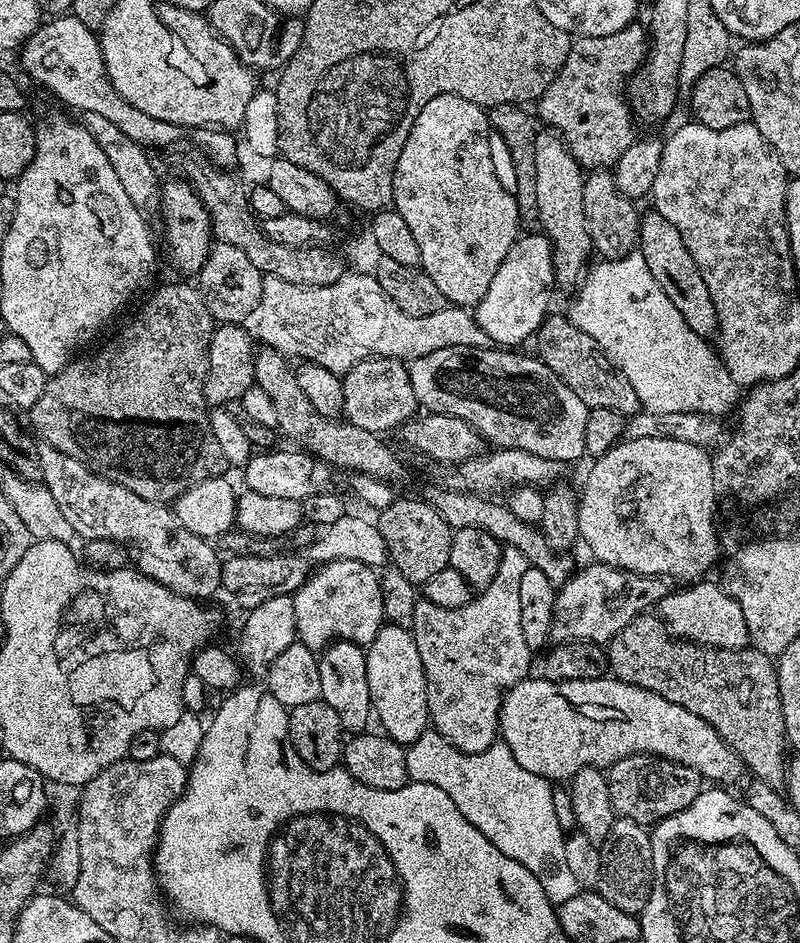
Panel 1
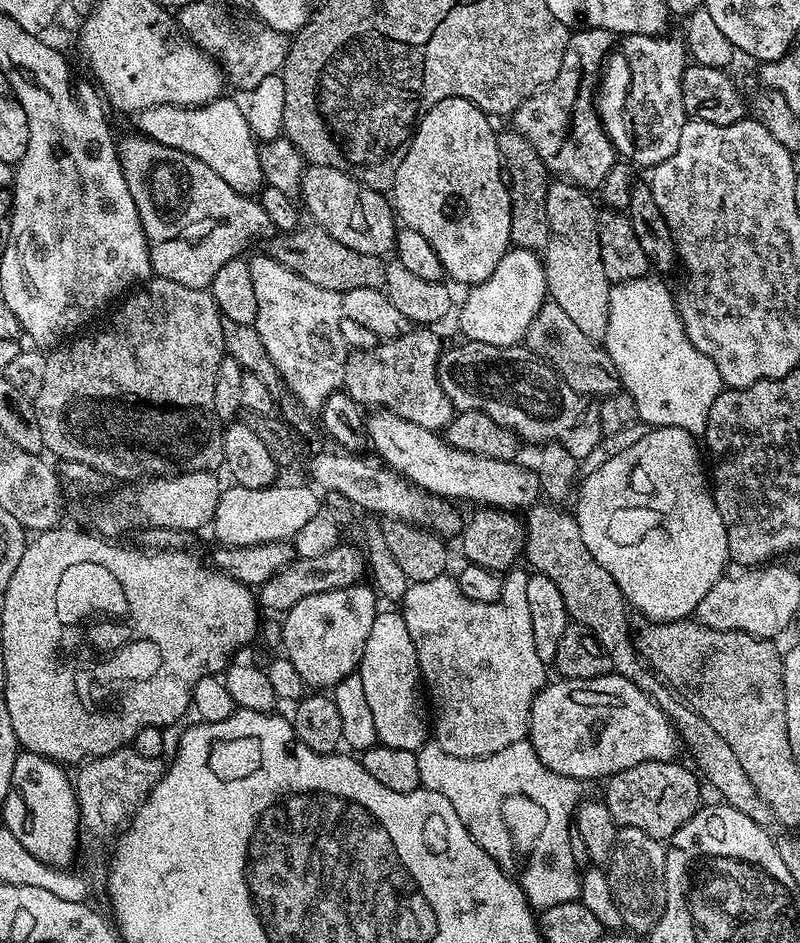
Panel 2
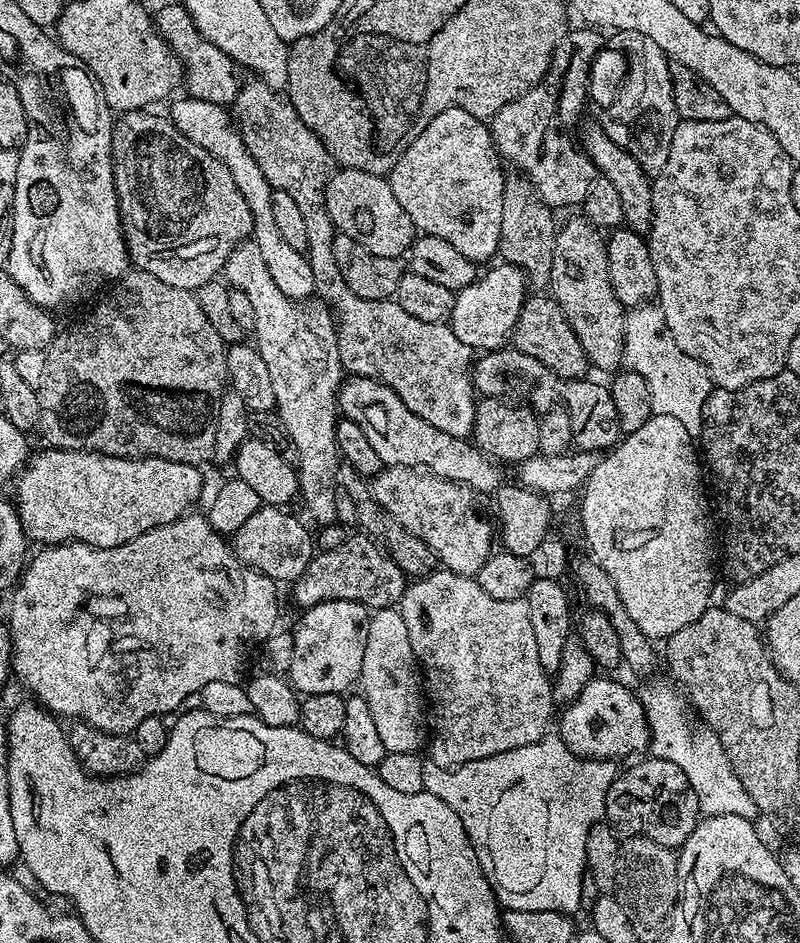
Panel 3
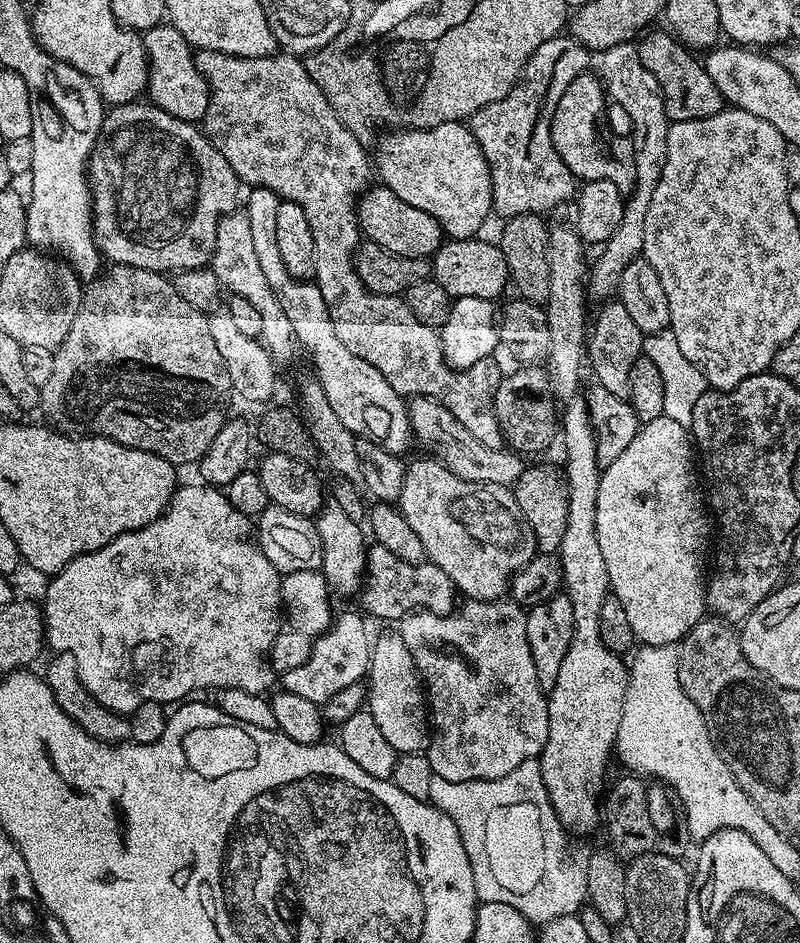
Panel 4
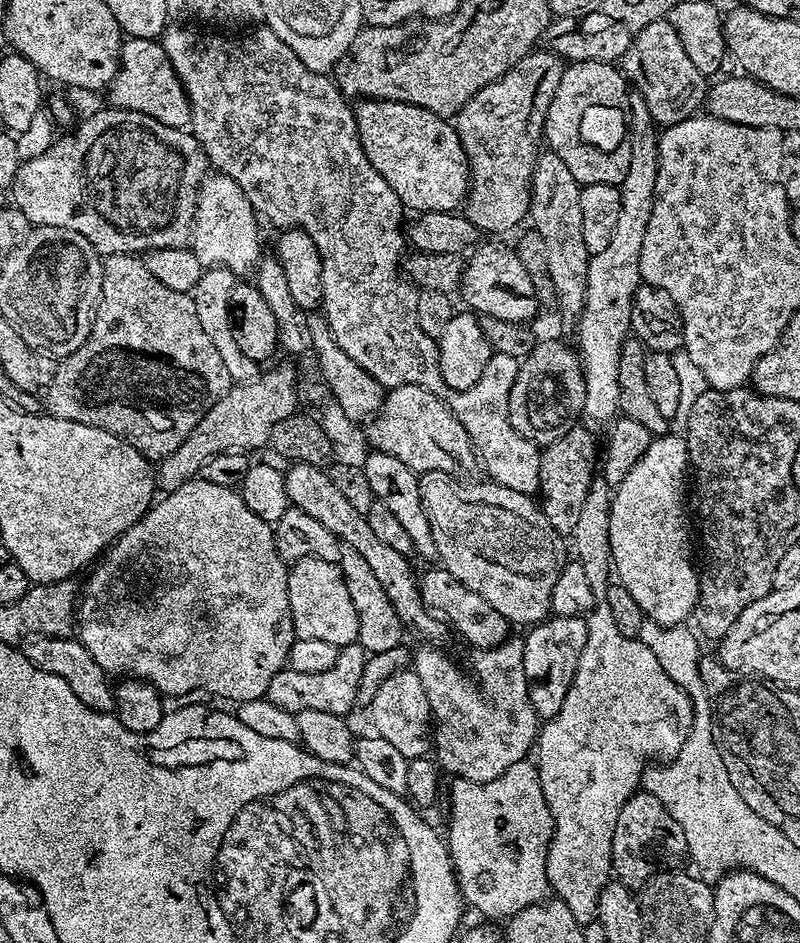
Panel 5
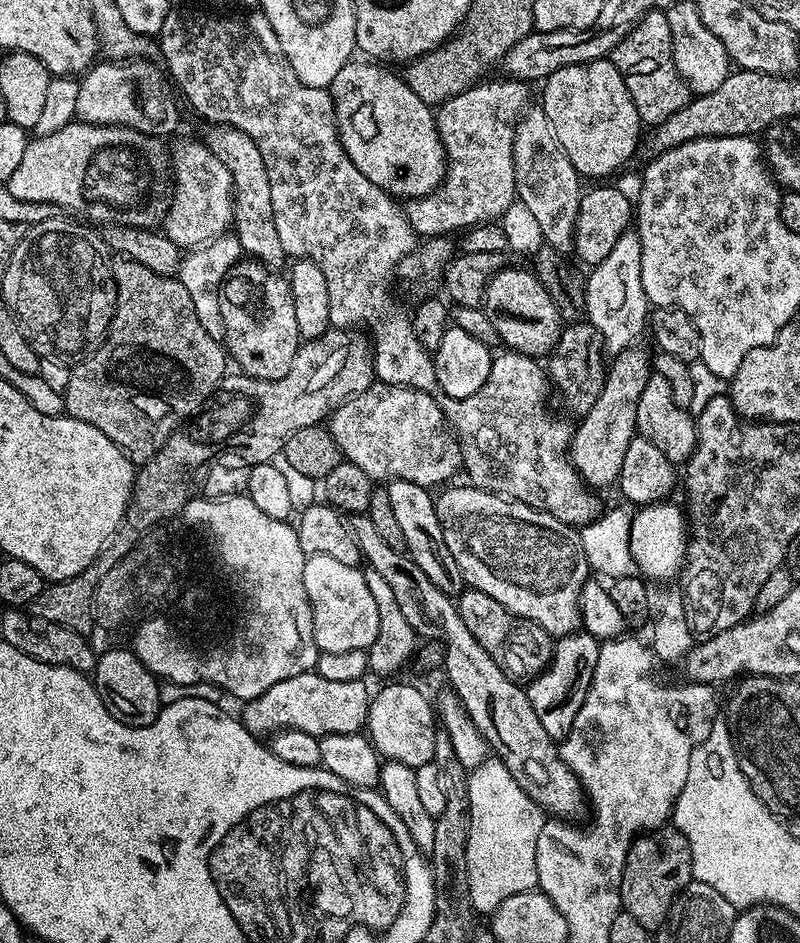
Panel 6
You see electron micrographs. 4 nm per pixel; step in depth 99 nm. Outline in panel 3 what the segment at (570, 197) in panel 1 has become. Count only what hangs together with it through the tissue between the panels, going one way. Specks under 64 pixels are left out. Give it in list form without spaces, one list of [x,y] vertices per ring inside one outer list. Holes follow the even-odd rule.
[[[576,214],[559,225],[548,284],[552,299],[560,303],[560,309],[564,311],[578,342],[582,342],[589,365],[600,372],[615,373],[624,364],[626,309],[618,302],[614,286],[610,286],[605,237],[601,229],[584,219],[583,215]]]

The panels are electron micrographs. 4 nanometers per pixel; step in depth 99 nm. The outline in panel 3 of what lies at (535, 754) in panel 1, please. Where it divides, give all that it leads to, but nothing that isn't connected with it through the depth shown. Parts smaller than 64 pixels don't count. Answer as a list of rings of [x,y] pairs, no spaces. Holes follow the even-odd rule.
[[[589,680],[587,686],[576,695],[576,699],[563,705],[564,713],[559,713],[558,735],[562,743],[584,760],[615,760],[620,756],[635,757],[649,747],[648,719],[635,691],[631,692],[616,680]]]

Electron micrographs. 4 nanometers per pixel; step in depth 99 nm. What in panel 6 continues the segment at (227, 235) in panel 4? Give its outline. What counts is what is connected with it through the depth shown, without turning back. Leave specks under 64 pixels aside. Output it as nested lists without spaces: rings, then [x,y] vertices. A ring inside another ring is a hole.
[[[184,140],[170,152],[172,199],[162,231],[181,250],[192,250],[209,240],[225,235],[233,227],[232,175],[219,158],[208,149],[207,143]]]

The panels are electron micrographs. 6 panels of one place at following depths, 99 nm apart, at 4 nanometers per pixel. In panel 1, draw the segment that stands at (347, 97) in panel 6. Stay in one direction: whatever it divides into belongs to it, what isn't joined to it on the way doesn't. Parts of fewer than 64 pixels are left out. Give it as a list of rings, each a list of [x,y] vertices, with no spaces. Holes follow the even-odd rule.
[[[438,94],[422,106],[410,134],[406,138],[406,146],[402,146],[402,154],[398,158],[398,166],[394,170],[394,190],[392,191],[392,204],[394,211],[402,214],[406,226],[410,226],[410,234],[418,244],[421,255],[419,267],[424,275],[434,282],[434,286],[444,295],[445,301],[449,305],[458,308],[475,309],[482,298],[486,298],[486,290],[490,287],[490,281],[494,279],[494,274],[498,274],[498,266],[510,254],[510,246],[514,246],[517,236],[521,235],[520,228],[520,208],[516,205],[516,200],[504,189],[504,184],[500,181],[500,176],[496,173],[496,160],[492,157],[492,144],[488,141],[490,137],[490,125],[488,113],[485,109],[478,107],[474,102],[466,102],[466,98],[458,98],[458,94]]]

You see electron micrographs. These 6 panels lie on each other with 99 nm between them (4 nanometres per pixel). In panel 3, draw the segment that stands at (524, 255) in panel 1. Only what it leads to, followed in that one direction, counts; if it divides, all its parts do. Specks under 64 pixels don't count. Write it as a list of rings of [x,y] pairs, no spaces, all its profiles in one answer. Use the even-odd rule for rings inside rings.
[[[496,262],[492,266],[485,276],[484,273],[477,275],[472,284],[456,292],[450,327],[458,342],[473,350],[495,350],[505,347],[509,343],[518,314],[526,299],[525,278],[514,265]]]

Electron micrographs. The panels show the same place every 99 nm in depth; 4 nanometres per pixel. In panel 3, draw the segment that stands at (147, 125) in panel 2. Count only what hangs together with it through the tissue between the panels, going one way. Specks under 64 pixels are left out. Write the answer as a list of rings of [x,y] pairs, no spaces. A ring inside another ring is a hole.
[[[187,94],[181,96],[181,100],[171,101],[171,104],[173,103],[172,113],[170,113],[172,125],[182,134],[186,134],[190,142],[198,142],[202,150],[214,154],[214,158],[218,158],[218,162],[222,162],[222,166],[230,170],[234,183],[242,193],[242,198],[246,198],[246,206],[250,208],[251,243],[258,246],[258,254],[262,254],[262,259],[266,262],[266,270],[270,270],[270,278],[274,278],[274,286],[278,286],[278,290],[282,290],[282,294],[286,294],[291,300],[307,301],[316,290],[314,270],[310,270],[307,255],[294,250],[294,246],[287,244],[282,238],[282,233],[278,231],[278,226],[274,222],[274,205],[270,203],[273,186],[266,178],[266,174],[262,174],[258,162],[254,162],[250,152],[246,150],[246,144],[240,137],[239,127],[234,123],[229,109],[222,104],[202,102]]]

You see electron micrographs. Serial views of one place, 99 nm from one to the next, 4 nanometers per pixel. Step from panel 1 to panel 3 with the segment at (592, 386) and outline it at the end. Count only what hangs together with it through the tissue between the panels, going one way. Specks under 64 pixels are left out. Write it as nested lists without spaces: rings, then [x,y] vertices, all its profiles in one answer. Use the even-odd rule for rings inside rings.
[[[548,294],[532,295],[525,299],[518,314],[518,320],[510,337],[511,343],[522,354],[538,358],[538,362],[542,362],[542,366],[546,366],[553,377],[561,376],[561,381],[564,382],[581,379],[587,373],[584,371],[589,371],[590,365],[582,350],[582,342],[578,342],[570,322],[560,309],[560,303]]]

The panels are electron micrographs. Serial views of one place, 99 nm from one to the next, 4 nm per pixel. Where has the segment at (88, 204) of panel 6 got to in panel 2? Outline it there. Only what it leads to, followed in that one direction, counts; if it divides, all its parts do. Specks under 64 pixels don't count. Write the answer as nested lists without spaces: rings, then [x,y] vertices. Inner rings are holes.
[[[139,134],[128,136],[124,141],[121,139],[118,144],[118,151],[122,174],[126,178],[126,186],[130,190],[130,198],[134,198],[134,206],[138,206],[138,218],[142,222],[142,230],[148,239],[148,253],[150,254],[153,273],[156,276],[166,278],[170,282],[178,282],[182,286],[207,289],[214,282],[214,274],[218,274],[218,270],[222,270],[222,266],[226,266],[226,262],[237,259],[241,254],[244,254],[251,240],[262,239],[261,241],[263,241],[273,235],[272,223],[269,216],[266,215],[266,210],[262,210],[259,199],[243,196],[238,190],[234,190],[223,178],[218,178],[218,174],[214,174],[214,170],[210,170],[210,166],[206,166],[206,162],[194,158],[194,154],[174,150],[170,146],[162,146],[162,142],[154,142],[148,136]]]

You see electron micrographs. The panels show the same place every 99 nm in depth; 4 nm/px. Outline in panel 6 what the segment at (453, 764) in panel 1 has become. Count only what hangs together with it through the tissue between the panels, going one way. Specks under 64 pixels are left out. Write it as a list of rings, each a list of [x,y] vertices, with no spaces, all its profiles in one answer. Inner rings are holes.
[[[497,758],[484,760],[468,774],[468,809],[470,834],[466,842],[468,851],[468,877],[470,898],[477,913],[495,912],[506,898],[513,894],[531,892],[538,885],[536,847],[538,834],[546,823],[546,813],[518,786],[504,763]]]

